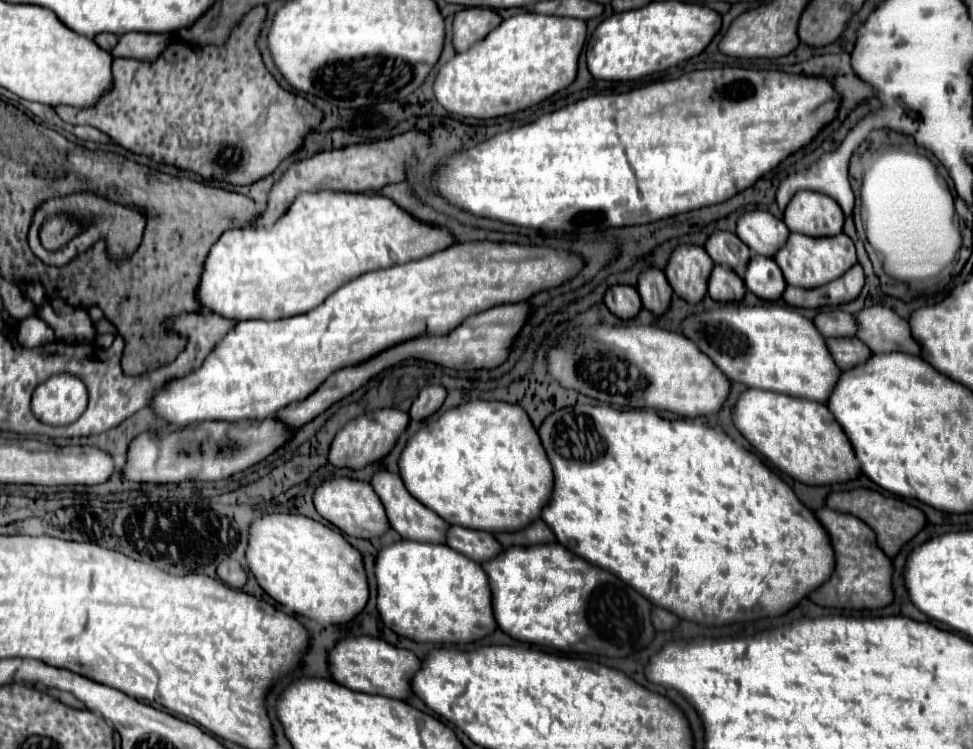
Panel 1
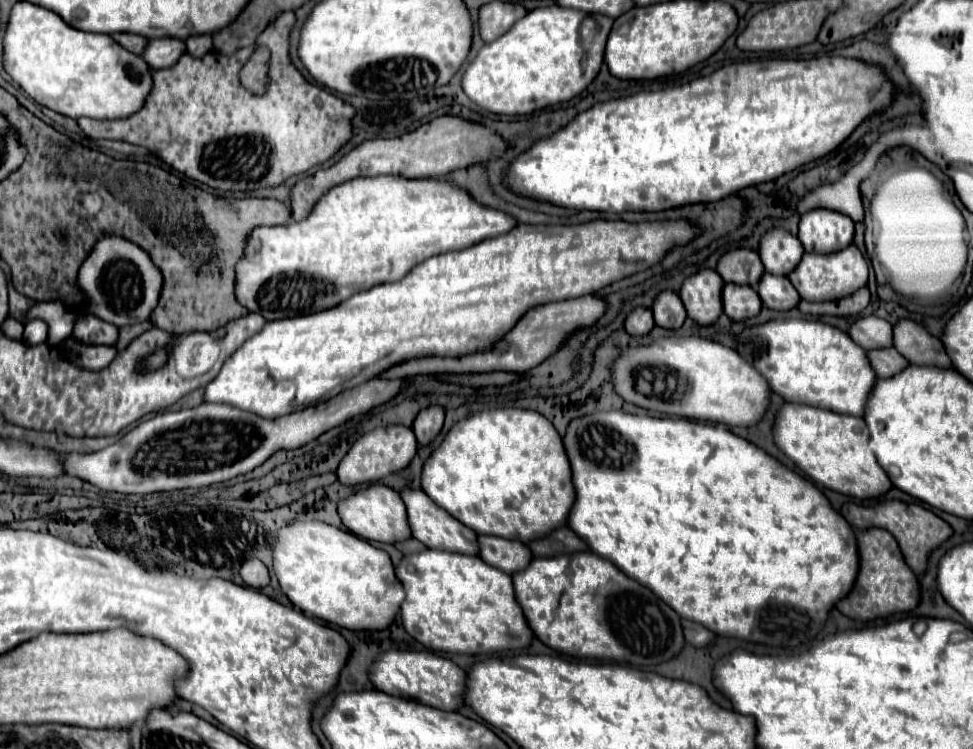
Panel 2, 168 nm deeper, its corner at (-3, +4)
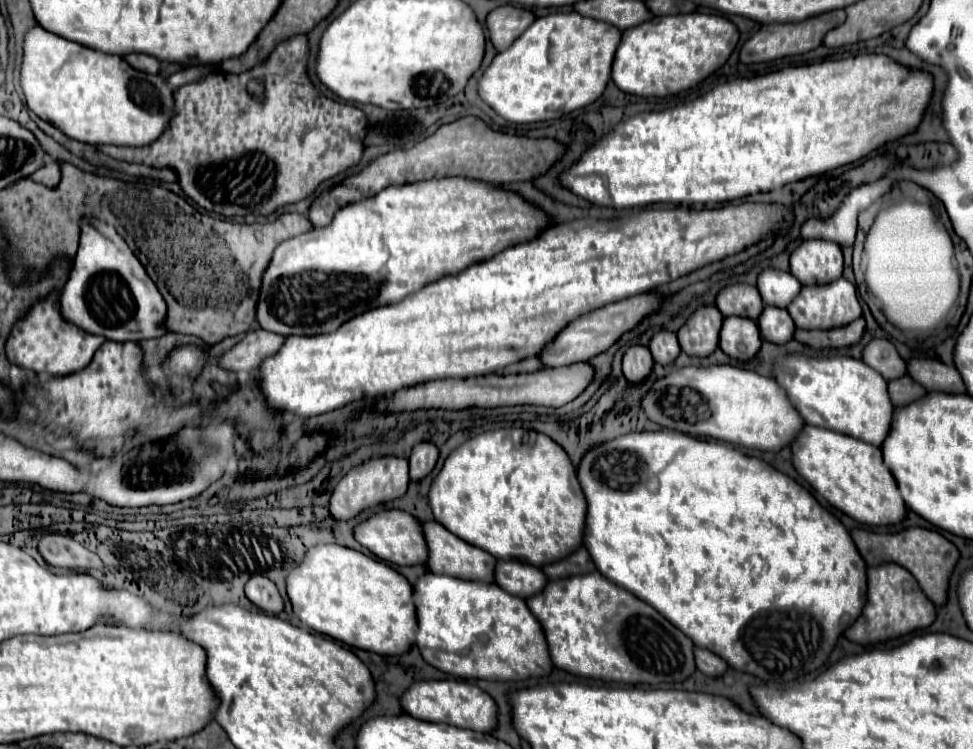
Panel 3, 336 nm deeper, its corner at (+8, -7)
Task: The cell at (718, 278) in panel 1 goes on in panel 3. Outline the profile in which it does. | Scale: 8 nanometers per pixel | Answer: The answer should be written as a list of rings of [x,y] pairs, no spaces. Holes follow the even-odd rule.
[[[724,318],[720,330],[720,348],[738,360],[752,358],[760,348],[758,324],[750,318]]]

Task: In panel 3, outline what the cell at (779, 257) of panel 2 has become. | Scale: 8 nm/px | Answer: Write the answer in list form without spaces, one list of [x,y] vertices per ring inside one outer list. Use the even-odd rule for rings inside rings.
[[[766,268],[758,276],[758,290],[764,302],[770,302],[772,306],[786,308],[790,304],[790,298],[798,294],[798,278],[792,272],[784,272],[778,268]]]

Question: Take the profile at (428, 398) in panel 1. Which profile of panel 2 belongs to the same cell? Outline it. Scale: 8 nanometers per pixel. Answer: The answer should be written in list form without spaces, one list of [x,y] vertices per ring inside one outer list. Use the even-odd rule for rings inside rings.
[[[441,407],[423,409],[413,423],[413,433],[417,437],[417,443],[429,445],[439,435],[443,427],[443,419],[445,419],[445,411]]]

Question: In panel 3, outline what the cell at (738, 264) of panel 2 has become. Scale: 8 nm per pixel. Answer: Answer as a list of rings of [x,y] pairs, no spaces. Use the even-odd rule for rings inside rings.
[[[736,282],[718,292],[716,306],[724,316],[748,316],[756,320],[764,302],[754,286]]]

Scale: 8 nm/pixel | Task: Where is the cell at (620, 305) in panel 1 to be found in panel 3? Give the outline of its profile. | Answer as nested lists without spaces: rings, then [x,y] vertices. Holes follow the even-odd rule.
[[[630,346],[622,358],[622,370],[624,370],[624,376],[630,380],[630,382],[640,382],[644,380],[650,370],[652,370],[652,354],[646,346]]]

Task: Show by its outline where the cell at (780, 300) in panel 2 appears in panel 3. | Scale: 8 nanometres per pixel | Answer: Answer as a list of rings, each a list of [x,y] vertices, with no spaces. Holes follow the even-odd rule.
[[[768,304],[764,306],[758,318],[758,328],[760,328],[760,334],[774,344],[784,344],[794,336],[794,322],[788,310],[768,306]]]

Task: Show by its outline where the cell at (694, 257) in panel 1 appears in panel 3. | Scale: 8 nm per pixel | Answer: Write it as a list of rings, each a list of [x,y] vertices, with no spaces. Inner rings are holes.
[[[714,304],[696,308],[678,330],[678,342],[690,356],[708,356],[718,346],[722,314]]]

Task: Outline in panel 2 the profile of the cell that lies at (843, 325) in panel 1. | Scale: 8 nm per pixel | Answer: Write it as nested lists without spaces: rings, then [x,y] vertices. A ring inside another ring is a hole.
[[[873,315],[855,321],[849,335],[857,345],[869,351],[877,347],[893,347],[893,325]]]

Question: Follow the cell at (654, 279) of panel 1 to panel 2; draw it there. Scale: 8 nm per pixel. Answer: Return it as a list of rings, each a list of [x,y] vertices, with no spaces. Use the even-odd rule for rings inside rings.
[[[663,291],[655,305],[653,305],[653,319],[655,325],[663,327],[663,329],[679,329],[685,321],[687,313],[685,307],[679,299],[679,295],[675,295],[673,291]]]

